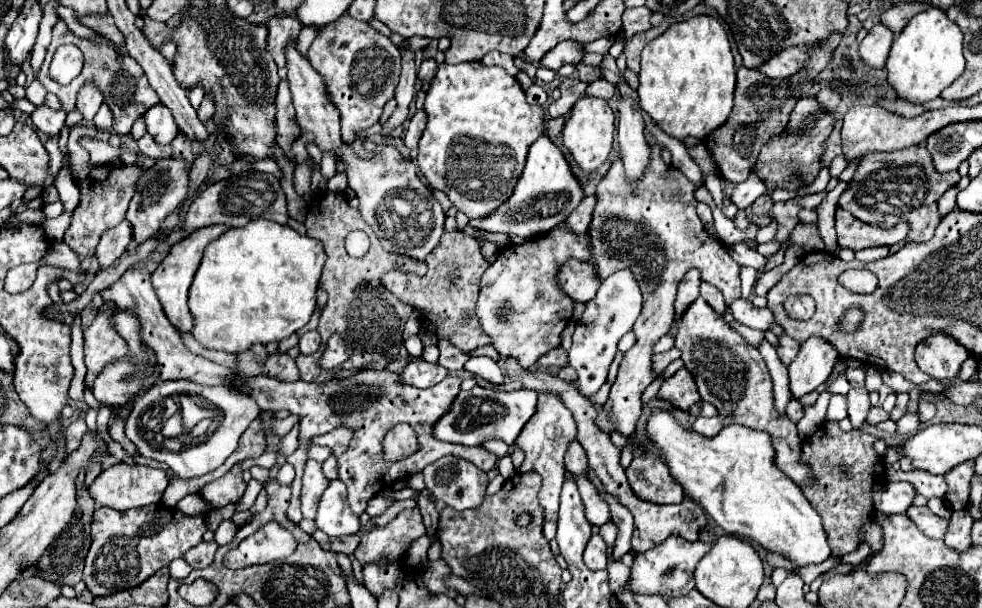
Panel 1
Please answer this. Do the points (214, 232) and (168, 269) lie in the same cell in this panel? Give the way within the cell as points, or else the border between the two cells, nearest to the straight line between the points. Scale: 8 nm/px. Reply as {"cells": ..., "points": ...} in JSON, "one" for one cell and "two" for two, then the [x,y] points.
{"cells":"one","points":[[189,252]]}

